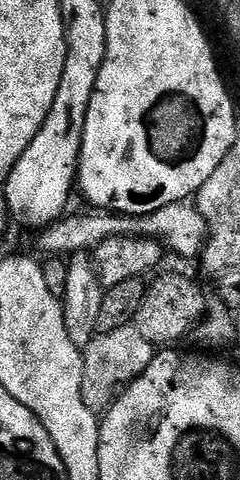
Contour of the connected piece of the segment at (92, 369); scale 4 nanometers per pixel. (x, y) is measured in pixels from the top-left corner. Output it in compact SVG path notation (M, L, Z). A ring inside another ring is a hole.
M135 325L116 327L93 336L83 348L83 401L94 413L104 413L113 405L119 392L134 383L149 368L155 354L155 344L147 341Z

